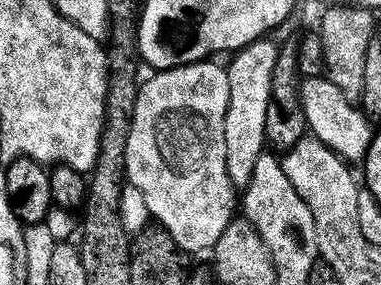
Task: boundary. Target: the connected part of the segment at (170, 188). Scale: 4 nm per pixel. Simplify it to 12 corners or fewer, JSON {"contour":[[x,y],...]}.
{"contour":[[219,61],[136,91],[127,181],[192,256],[238,210]]}

